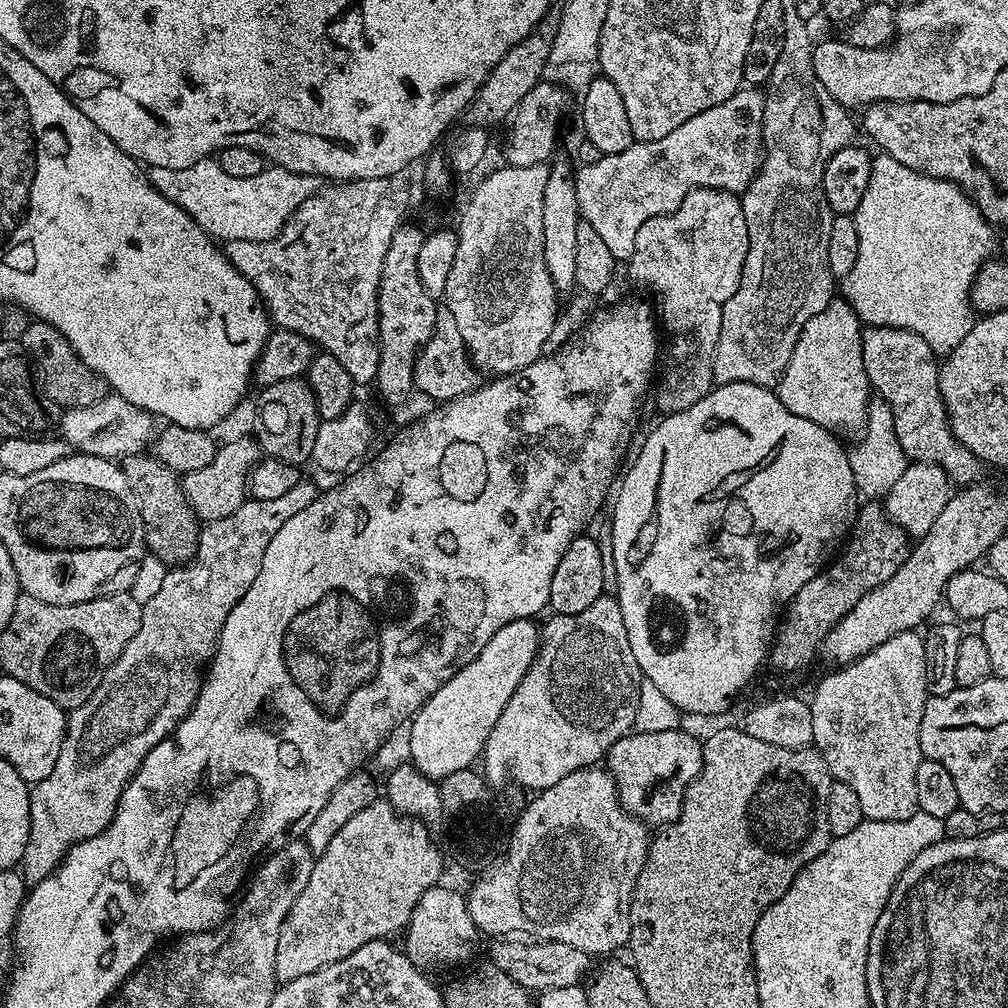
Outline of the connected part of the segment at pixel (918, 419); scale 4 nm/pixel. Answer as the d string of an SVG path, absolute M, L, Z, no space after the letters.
M871 326L863 329L861 346L871 391L889 404L897 438L909 461L937 464L947 470L957 485L971 485L982 462L952 433L940 389L940 364L932 347L905 328Z

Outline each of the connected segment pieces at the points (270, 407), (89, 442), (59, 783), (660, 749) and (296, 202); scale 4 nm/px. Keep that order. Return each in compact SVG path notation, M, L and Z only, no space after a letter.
M297 378L274 382L270 386L260 388L258 394L260 394L260 397L256 400L256 433L254 433L254 439L260 445L261 453L265 457L272 457L295 466L302 465L303 460L305 462L311 461L314 438L318 438L318 426L321 419L318 414L316 399L307 379Z
M115 394L103 396L94 402L94 406L67 409L63 415L58 420L59 435L68 443L69 449L85 456L101 456L107 460L119 461L125 456L143 453L151 445L158 428L152 413Z
M301 482L280 498L270 501L248 498L234 514L205 523L200 529L200 541L191 560L172 566L174 568L161 578L156 593L148 601L143 601L144 613L138 634L130 638L126 650L122 650L120 657L104 672L94 694L90 694L82 706L67 713L68 725L54 770L50 770L42 782L31 785L30 834L22 861L22 875L29 885L41 884L64 863L73 846L102 834L111 826L124 787L134 778L146 754L150 754L158 742L172 735L194 706L200 693L202 673L206 662L212 659L222 626L242 594L250 590L250 582L258 578L262 554L266 554L270 538L282 530L282 522L306 510L317 495L318 489L314 485Z
M680 728L642 733L635 730L608 747L606 771L614 778L620 804L649 826L670 824L684 808L684 795L702 766L702 744Z
M201 158L197 160L195 164L191 164L185 168L153 168L150 172L150 179L152 185L154 185L165 198L178 206L182 206L182 210L186 210L186 214L190 214L190 218L194 218L194 222L198 222L198 226L201 230L220 242L227 242L229 240L269 240L270 238L274 238L280 233L284 223L294 214L294 210L298 210L298 206L302 206L302 202L306 202L306 198L310 198L315 194L318 187L318 180L315 176L303 176L297 172L291 172L285 168L275 166L265 166L262 170L262 174L254 174L254 178L230 178L230 174L226 174L226 170L222 170L222 166L218 166L215 159L212 158Z

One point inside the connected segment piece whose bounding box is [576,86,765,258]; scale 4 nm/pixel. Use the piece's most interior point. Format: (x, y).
(722, 148)

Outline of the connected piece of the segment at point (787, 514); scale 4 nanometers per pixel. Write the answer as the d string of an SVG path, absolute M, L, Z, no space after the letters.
M750 382L716 384L711 392L698 398L694 406L681 412L669 412L663 419L645 438L636 461L627 465L628 473L626 468L615 493L616 505L612 508L610 521L614 562L618 565L618 586L614 595L622 606L626 638L630 638L630 650L634 650L634 658L638 658L641 677L654 682L681 713L697 712L700 716L708 716L711 712L722 711L751 682L756 667L763 660L765 663L786 606L792 603L798 590L802 590L810 578L824 571L849 535L858 515L858 491L846 448L832 437L835 435L829 429L791 413L772 388Z

